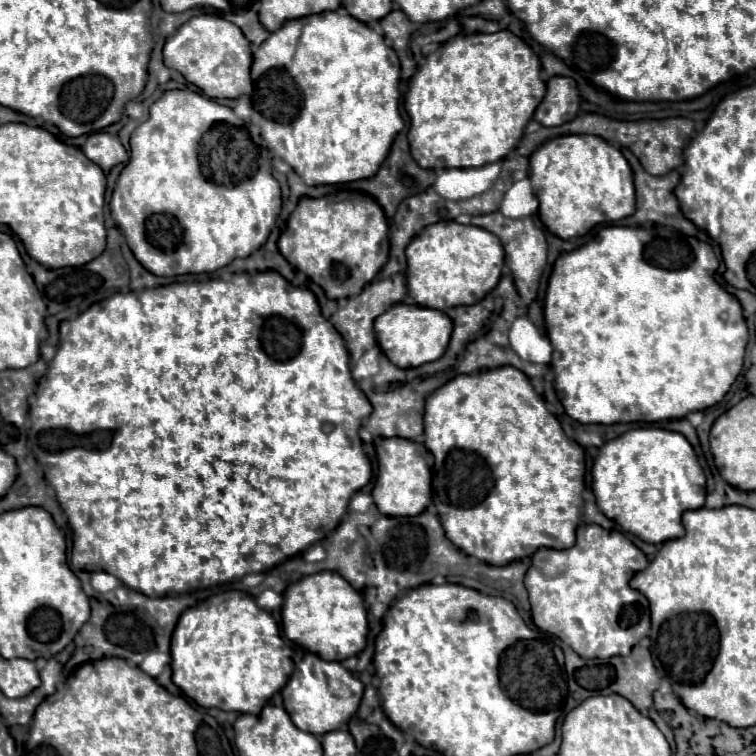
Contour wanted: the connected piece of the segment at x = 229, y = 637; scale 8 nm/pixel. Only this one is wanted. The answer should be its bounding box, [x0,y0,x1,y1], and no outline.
[170,591,294,713]

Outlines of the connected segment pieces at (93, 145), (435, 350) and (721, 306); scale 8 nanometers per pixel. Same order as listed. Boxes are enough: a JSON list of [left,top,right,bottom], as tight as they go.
[[83,131,129,173],[375,303,453,369],[545,227,747,425]]

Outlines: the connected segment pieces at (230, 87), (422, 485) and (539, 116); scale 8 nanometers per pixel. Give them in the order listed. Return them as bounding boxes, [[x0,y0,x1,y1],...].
[[163,15,251,99],[371,437,433,517],[535,77,579,127]]

